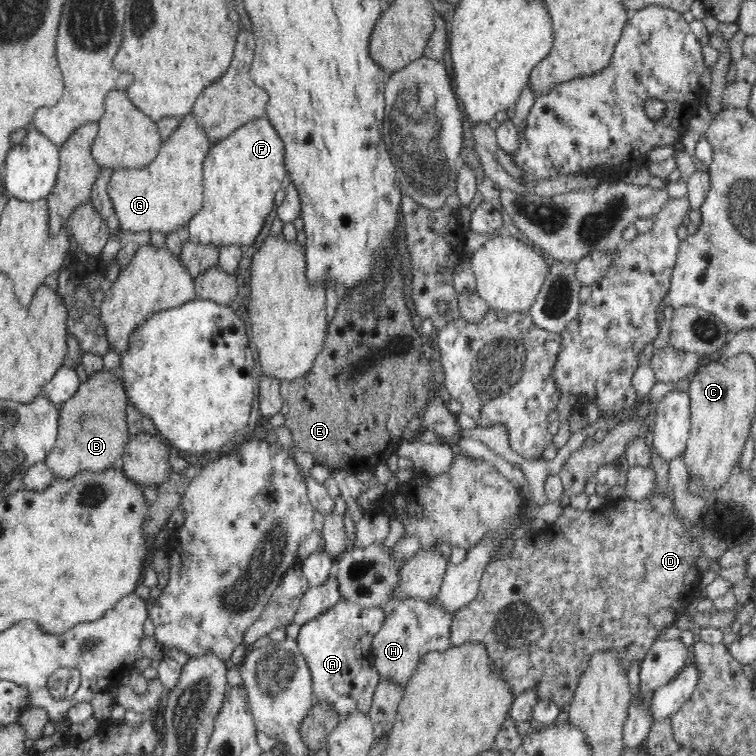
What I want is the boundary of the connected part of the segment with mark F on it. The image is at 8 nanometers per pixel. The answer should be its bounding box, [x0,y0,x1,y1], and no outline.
[189,115,287,247]

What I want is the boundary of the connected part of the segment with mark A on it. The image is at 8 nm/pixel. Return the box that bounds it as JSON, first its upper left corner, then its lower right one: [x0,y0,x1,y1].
[296,598,383,720]

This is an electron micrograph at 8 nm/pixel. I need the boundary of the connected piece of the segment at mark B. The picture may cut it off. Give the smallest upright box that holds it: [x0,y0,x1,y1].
[45,370,130,478]

